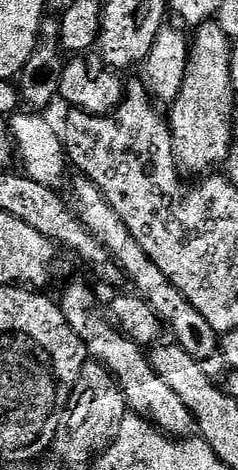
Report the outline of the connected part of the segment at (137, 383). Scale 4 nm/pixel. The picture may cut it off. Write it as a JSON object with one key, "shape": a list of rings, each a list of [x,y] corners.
{"shape":[[[82,282],[72,283],[58,298],[58,305],[66,322],[84,345],[85,353],[111,371],[123,392],[125,407],[133,415],[147,419],[167,437],[184,438],[193,431],[195,422],[189,409],[153,372],[152,363],[143,347],[130,341],[105,315],[100,316],[95,309],[96,298],[90,287]]]}

